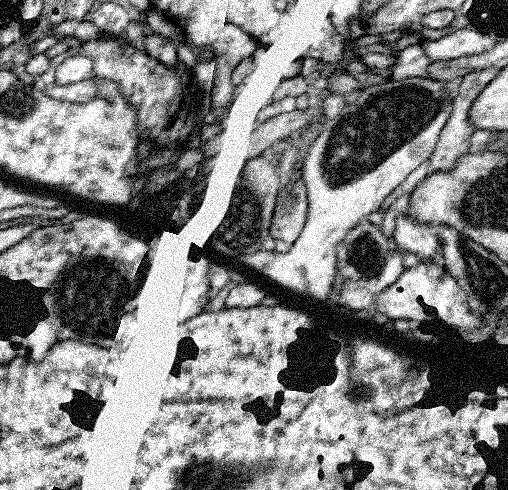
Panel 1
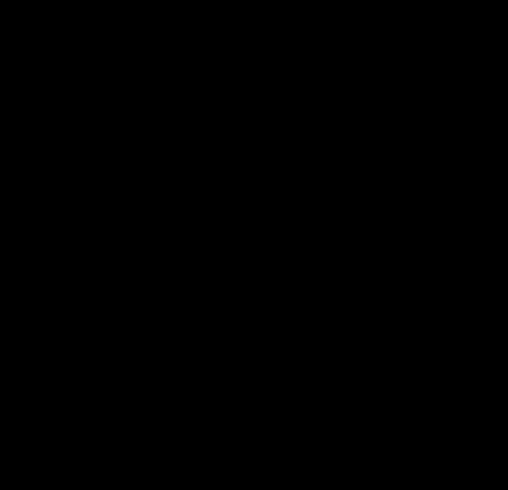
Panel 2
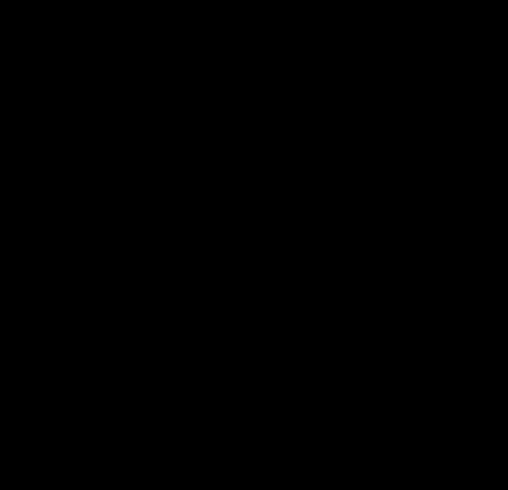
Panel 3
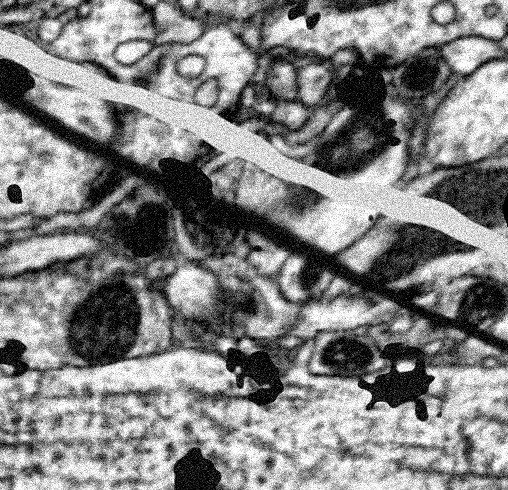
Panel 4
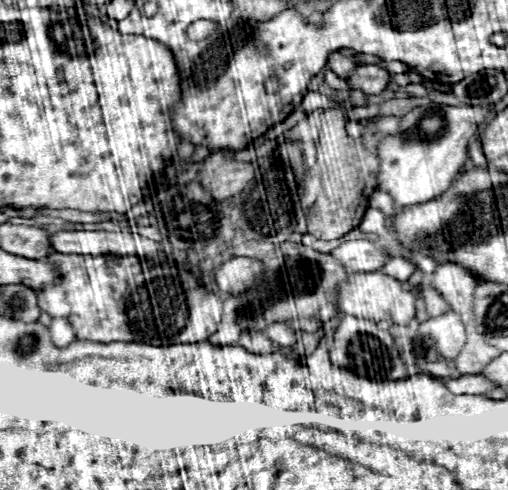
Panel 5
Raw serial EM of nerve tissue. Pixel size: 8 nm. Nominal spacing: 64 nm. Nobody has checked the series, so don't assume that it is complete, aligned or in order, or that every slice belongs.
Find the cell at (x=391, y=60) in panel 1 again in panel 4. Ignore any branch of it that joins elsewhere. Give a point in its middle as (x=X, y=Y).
(x=314, y=82)

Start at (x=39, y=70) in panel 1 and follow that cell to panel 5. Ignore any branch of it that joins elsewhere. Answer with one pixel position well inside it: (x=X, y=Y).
(x=119, y=8)

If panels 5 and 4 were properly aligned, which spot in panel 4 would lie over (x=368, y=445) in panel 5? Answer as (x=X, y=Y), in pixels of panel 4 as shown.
(x=357, y=418)

